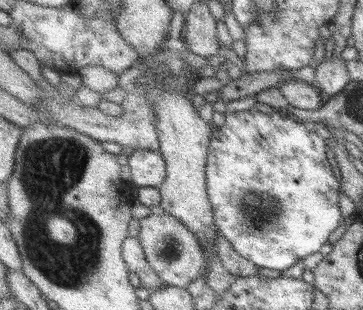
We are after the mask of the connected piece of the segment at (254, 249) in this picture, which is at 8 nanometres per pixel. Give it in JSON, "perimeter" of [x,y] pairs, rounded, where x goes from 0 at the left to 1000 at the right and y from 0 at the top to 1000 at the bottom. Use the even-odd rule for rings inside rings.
{"perimeter":[[[689,355],[653,365],[620,365],[623,390],[614,406],[601,410],[590,423],[579,458],[579,500],[567,532],[567,581],[570,616],[579,635],[579,655],[590,671],[590,716],[636,790],[669,826],[675,835],[697,845],[711,861],[736,861],[736,868],[758,868],[758,874],[785,874],[802,868],[807,855],[824,848],[824,835],[835,842],[840,829],[884,810],[884,797],[901,787],[912,758],[928,745],[928,732],[945,713],[939,694],[939,668],[934,668],[934,635],[939,635],[939,597],[928,565],[906,532],[906,474],[901,455],[879,435],[879,429],[854,423],[840,400],[821,387],[780,374],[758,358],[752,368],[725,365],[711,355]]]}

